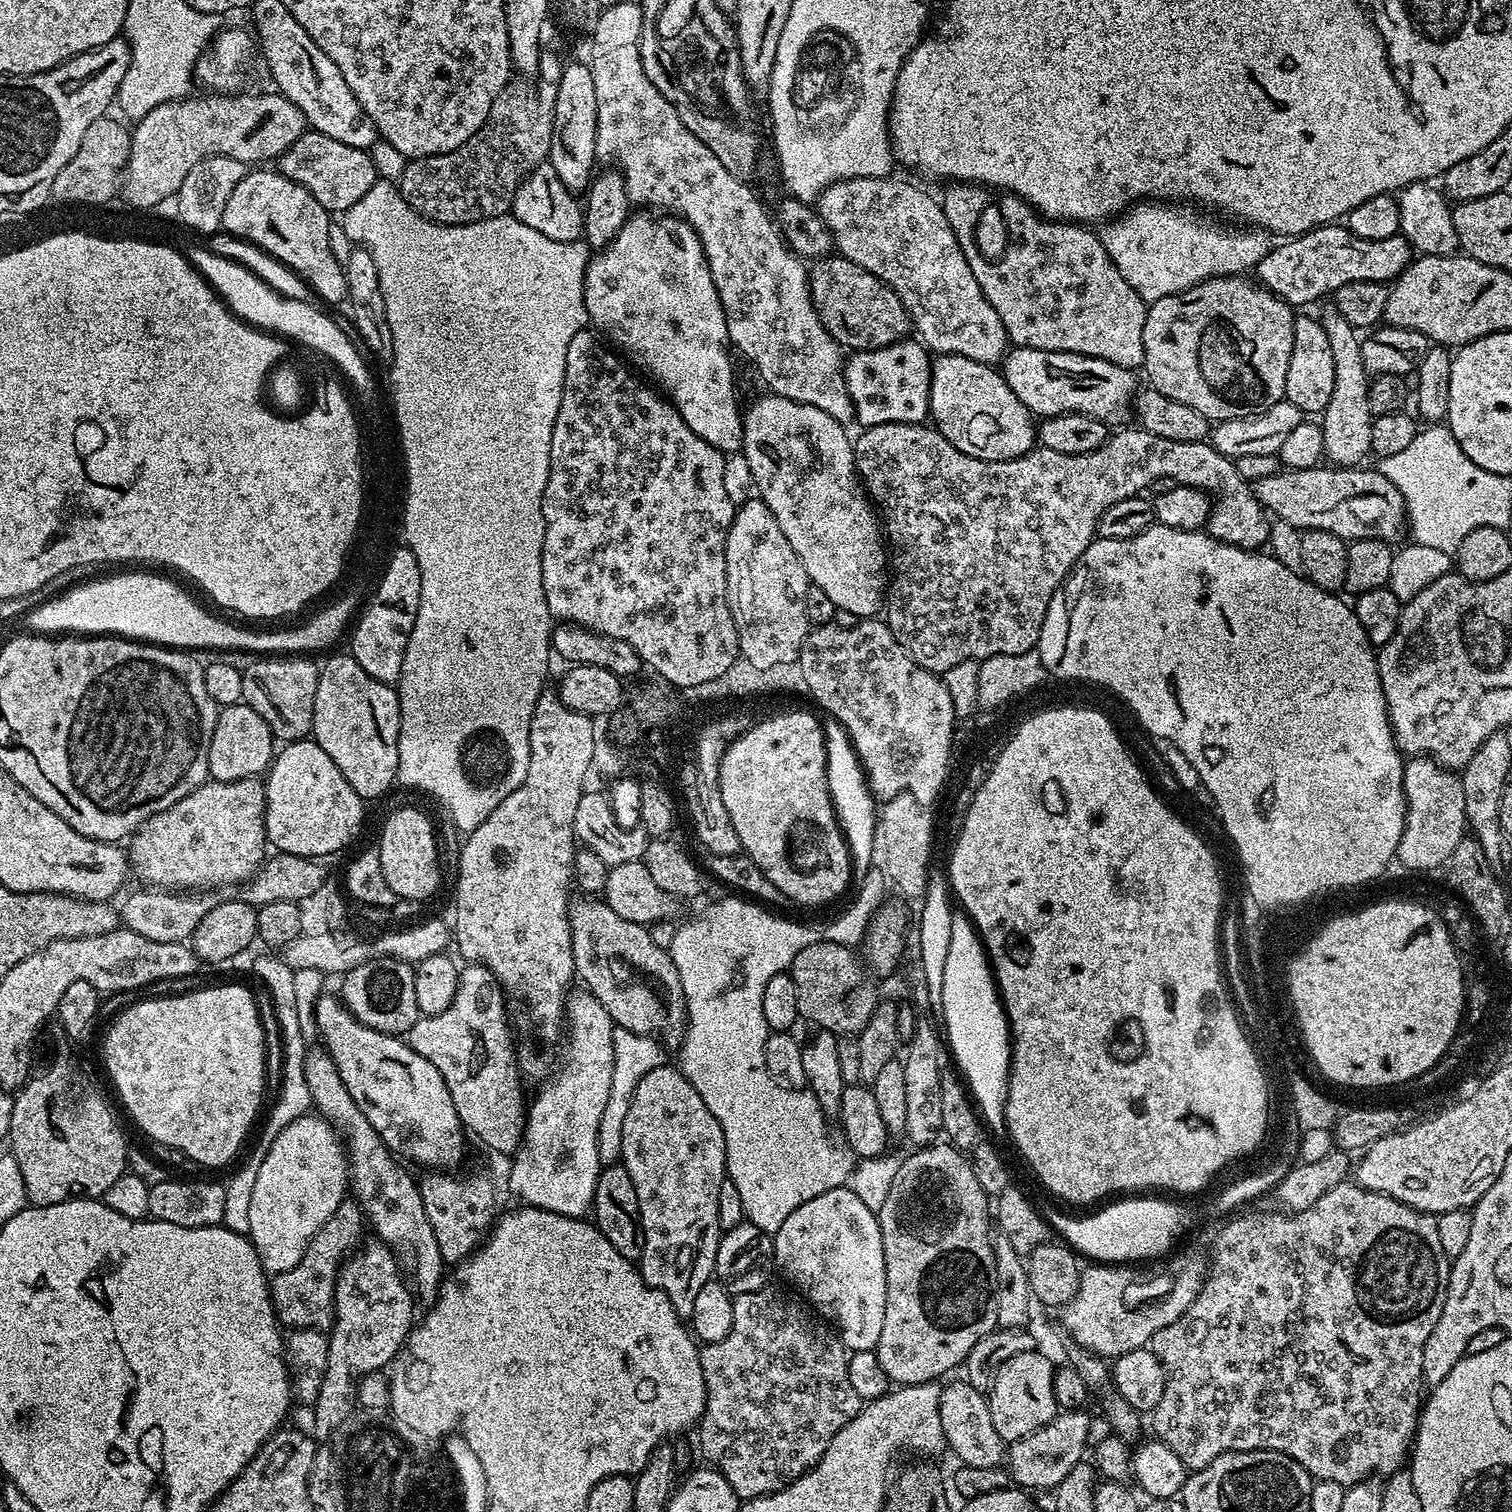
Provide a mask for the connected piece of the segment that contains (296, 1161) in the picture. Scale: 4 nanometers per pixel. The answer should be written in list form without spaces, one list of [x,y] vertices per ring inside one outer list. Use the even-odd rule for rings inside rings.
[[[319,1114],[299,1116],[294,1122],[290,1122],[290,1126],[286,1126],[286,1130],[282,1130],[278,1134],[278,1138],[274,1138],[274,1142],[268,1145],[266,1158],[262,1158],[258,1168],[258,1178],[254,1178],[254,1194],[250,1197],[250,1230],[246,1235],[252,1241],[254,1250],[258,1254],[260,1264],[264,1267],[265,1273],[275,1274],[285,1272],[286,1270],[294,1270],[294,1266],[298,1266],[298,1262],[302,1262],[302,1254],[306,1254],[306,1246],[312,1241],[314,1234],[318,1234],[318,1230],[322,1230],[324,1223],[332,1217],[334,1210],[338,1210],[338,1206],[346,1199],[349,1192],[348,1158],[346,1155],[346,1145],[340,1133]]]

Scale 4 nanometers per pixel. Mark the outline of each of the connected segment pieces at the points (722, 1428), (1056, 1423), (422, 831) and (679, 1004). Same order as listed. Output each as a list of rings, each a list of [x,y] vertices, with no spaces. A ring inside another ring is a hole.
[[[765,1286],[757,1292],[738,1294],[732,1298],[732,1309],[734,1310],[734,1322],[730,1322],[730,1334],[722,1338],[722,1342],[705,1344],[700,1348],[700,1361],[702,1362],[702,1378],[706,1378],[706,1406],[704,1413],[700,1415],[698,1431],[700,1431],[700,1448],[709,1465],[718,1469],[734,1486],[734,1494],[741,1501],[753,1500],[766,1494],[774,1494],[790,1486],[804,1472],[808,1472],[819,1460],[826,1450],[826,1446],[854,1417],[860,1413],[862,1401],[858,1398],[854,1386],[850,1386],[850,1370],[848,1369],[849,1349],[845,1348],[839,1335],[827,1323],[819,1322],[812,1328],[808,1316],[792,1300],[787,1300],[780,1292],[771,1292],[771,1287]]]
[[[1064,1410],[1046,1426],[1034,1430],[1021,1440],[1013,1440],[1006,1448],[1006,1469],[1012,1475],[1011,1483],[1024,1490],[1033,1490],[1032,1488],[1048,1488],[1055,1490],[1085,1459],[1086,1448],[1084,1452],[1084,1443],[1088,1440],[1088,1431],[1092,1428],[1092,1420],[1087,1416],[1084,1410]]]
[[[416,806],[397,807],[389,812],[378,841],[382,874],[386,874],[390,890],[394,890],[401,901],[428,900],[440,888],[440,856],[436,853],[436,832],[427,814],[419,812]]]
[[[580,898],[584,900],[573,899],[568,909],[568,921],[570,922],[570,938],[572,939],[572,949],[574,950],[574,966],[576,967],[576,976],[578,977],[585,989],[590,992],[594,999],[605,1007],[606,1012],[612,1019],[615,1027],[625,1028],[638,1034],[639,1036],[655,1037],[657,1034],[661,1041],[673,1040],[679,1041],[686,1031],[686,1009],[684,1007],[684,991],[682,990],[682,982],[678,978],[678,970],[672,961],[672,954],[669,949],[662,946],[654,946],[654,938],[650,938],[648,928],[643,924],[635,924],[634,922],[626,922],[626,918],[622,918],[618,914],[614,914],[614,910],[610,910],[610,906],[604,903],[600,898]]]

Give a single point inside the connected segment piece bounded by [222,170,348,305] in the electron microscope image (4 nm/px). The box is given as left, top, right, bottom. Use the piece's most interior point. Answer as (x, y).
(278, 216)

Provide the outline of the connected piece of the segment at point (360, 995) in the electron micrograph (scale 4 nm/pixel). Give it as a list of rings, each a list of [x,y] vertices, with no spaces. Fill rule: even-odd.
[[[381,956],[379,958],[373,958],[367,960],[366,962],[362,962],[358,966],[354,966],[354,970],[350,970],[349,972],[343,973],[342,979],[344,980],[340,984],[340,989],[338,989],[338,995],[341,1000],[343,1000],[344,1004],[350,1010],[350,1014],[352,1017],[357,1020],[360,1024],[365,1024],[366,1026],[370,1026],[374,1030],[378,1030],[379,1032],[384,1032],[387,1036],[398,1036],[403,1037],[406,1033],[408,1033],[412,1027],[414,1026],[414,1022],[420,1019],[422,1013],[420,1011],[420,1007],[418,1006],[418,998],[414,994],[414,978],[416,977],[415,967],[407,960],[394,960],[390,956]]]

